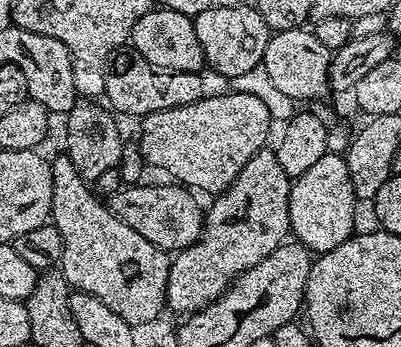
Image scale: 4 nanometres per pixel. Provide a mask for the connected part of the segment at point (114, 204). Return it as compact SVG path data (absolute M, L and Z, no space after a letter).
M181 184L169 185L130 186L127 190L125 188L119 188L109 195L108 205L117 218L124 220L124 224L128 224L128 228L140 232L140 236L144 236L144 240L156 244L164 251L177 252L179 250L186 250L192 244L198 242L198 238L202 235L202 227L204 225L204 206L201 206L194 199L197 197L187 187Z

